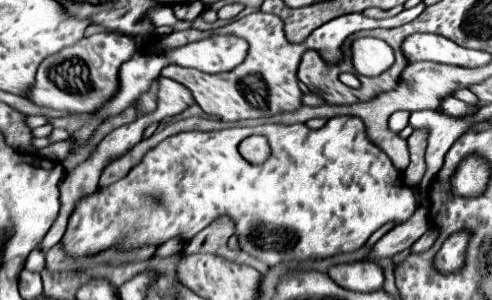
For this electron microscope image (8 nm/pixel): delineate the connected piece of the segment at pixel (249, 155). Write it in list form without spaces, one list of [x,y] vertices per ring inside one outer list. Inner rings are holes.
[[[250,136],[238,147],[240,154],[252,164],[260,164],[270,156],[271,149],[264,136]]]

